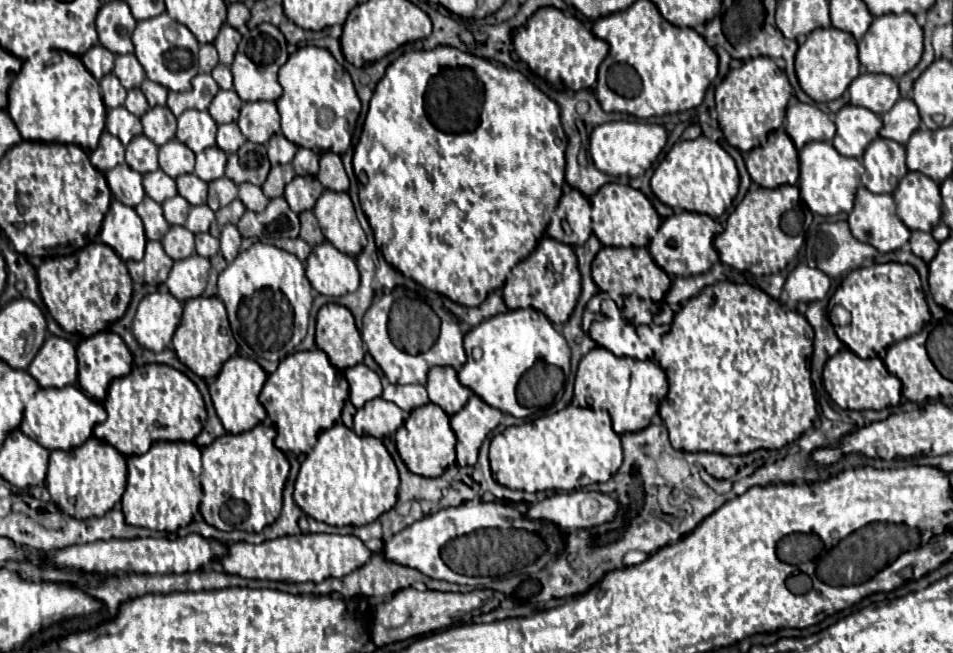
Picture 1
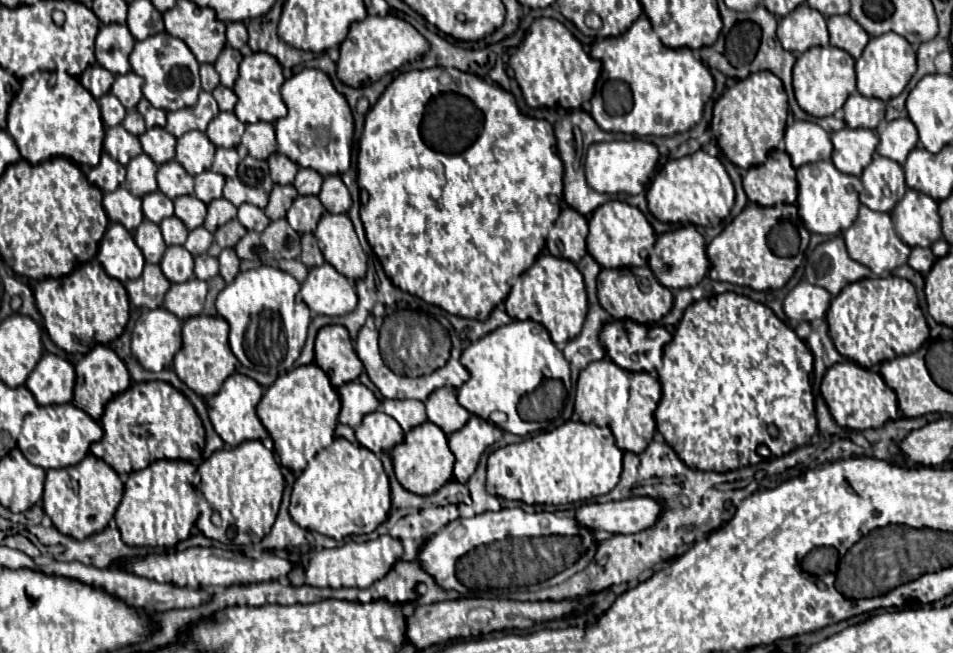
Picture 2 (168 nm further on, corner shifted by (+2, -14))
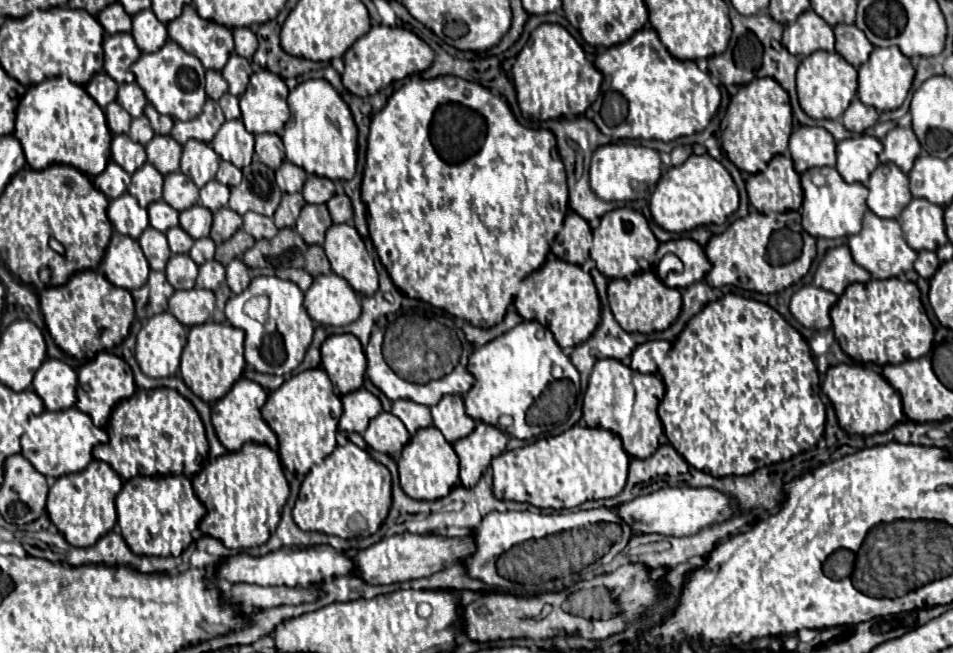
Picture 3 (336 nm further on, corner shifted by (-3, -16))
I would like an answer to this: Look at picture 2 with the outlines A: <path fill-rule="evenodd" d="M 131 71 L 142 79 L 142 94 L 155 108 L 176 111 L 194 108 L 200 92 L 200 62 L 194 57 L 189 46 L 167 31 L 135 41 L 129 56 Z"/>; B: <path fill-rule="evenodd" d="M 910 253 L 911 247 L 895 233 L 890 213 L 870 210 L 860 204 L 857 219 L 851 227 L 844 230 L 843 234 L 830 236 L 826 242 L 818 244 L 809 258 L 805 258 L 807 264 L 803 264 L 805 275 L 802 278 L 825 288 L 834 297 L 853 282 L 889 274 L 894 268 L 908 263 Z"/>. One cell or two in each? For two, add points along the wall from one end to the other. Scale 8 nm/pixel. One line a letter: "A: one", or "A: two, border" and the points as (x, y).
A: one
B: two, border (843, 234), (843, 241), (847, 252), (854, 259), (866, 265), (873, 275)

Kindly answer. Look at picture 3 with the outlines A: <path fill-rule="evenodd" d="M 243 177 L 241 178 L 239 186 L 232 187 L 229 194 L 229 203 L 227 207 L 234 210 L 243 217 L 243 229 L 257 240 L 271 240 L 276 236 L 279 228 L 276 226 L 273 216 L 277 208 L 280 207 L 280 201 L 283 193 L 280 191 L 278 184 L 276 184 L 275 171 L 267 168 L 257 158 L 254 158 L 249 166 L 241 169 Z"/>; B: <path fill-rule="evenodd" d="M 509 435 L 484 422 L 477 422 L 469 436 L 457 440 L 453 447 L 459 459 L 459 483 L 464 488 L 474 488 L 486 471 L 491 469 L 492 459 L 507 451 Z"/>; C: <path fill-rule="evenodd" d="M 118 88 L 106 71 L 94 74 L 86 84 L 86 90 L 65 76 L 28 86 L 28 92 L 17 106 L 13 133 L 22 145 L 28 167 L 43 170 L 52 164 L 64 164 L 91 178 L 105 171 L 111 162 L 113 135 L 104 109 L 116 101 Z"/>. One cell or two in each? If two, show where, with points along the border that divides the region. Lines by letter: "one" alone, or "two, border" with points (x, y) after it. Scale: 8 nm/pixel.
A: two, border (242, 216), (250, 210), (272, 217)
B: one
C: two, border (86, 90), (93, 100), (103, 110)

